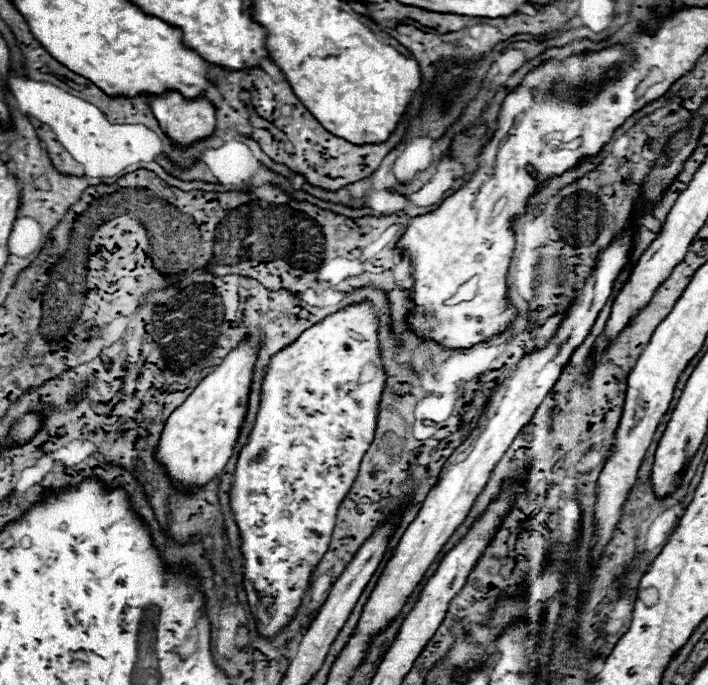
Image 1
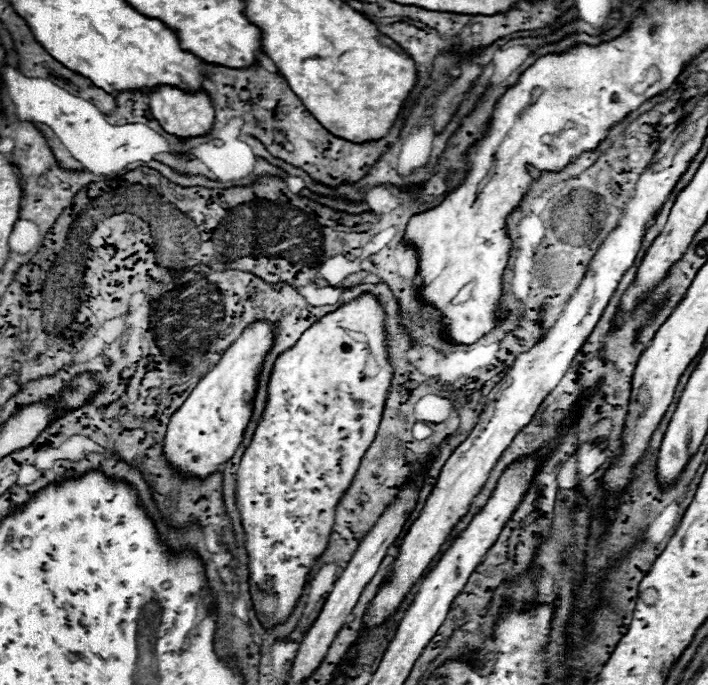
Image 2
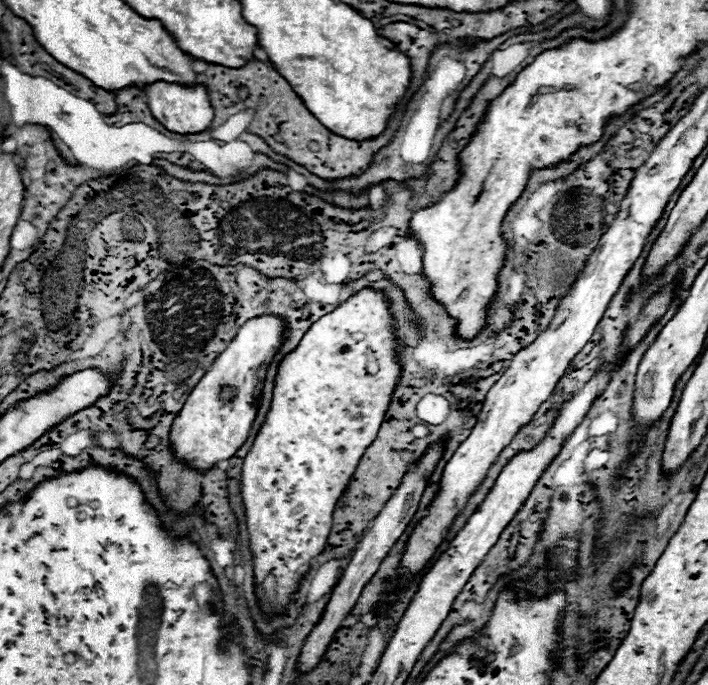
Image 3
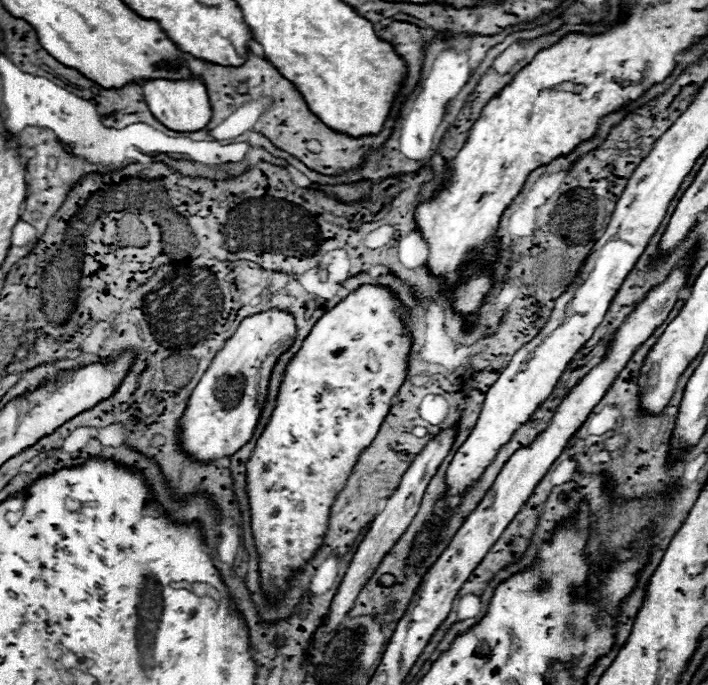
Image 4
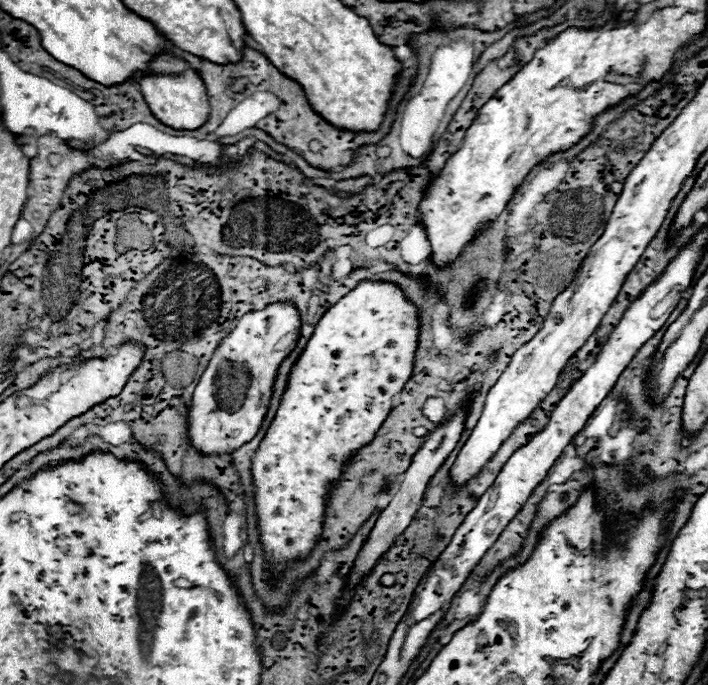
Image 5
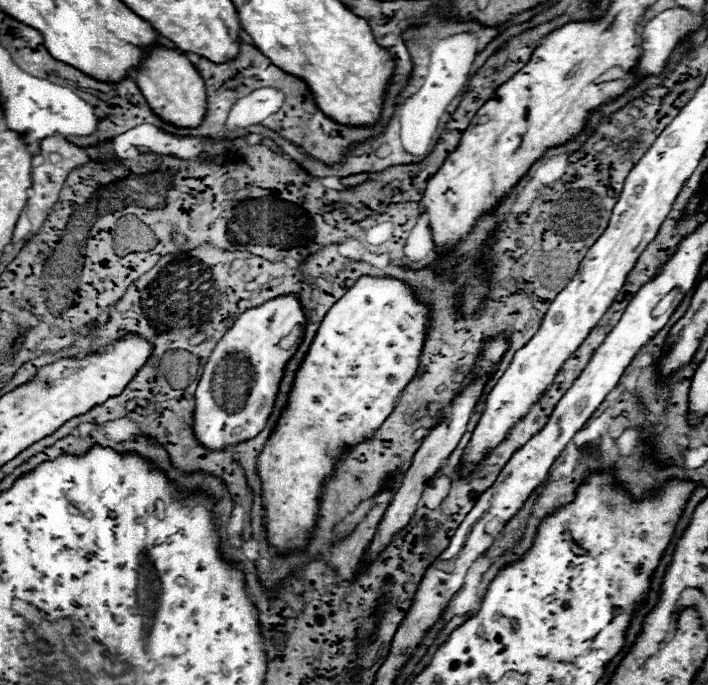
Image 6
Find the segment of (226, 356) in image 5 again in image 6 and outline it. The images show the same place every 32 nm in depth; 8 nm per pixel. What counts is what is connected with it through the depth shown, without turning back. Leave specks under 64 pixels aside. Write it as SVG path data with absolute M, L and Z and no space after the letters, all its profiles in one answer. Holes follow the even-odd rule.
M294 296L246 310L220 338L194 392L194 438L206 450L228 450L254 438L272 412L284 364L302 342L304 312Z

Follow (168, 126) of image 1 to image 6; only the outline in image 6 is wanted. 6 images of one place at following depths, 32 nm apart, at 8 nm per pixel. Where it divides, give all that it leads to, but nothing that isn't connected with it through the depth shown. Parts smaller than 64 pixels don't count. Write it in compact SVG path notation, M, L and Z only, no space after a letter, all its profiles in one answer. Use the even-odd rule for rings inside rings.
M160 46L150 52L144 66L132 76L134 82L140 86L140 92L144 94L152 112L166 124L172 124L176 128L196 128L202 124L206 116L206 88L198 70L188 62L186 56Z

